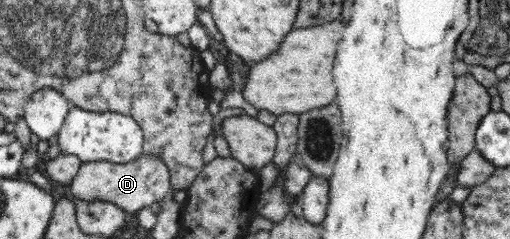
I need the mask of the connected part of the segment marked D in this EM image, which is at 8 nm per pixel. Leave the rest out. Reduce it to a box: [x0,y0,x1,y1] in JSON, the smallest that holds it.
[69,152,171,213]

